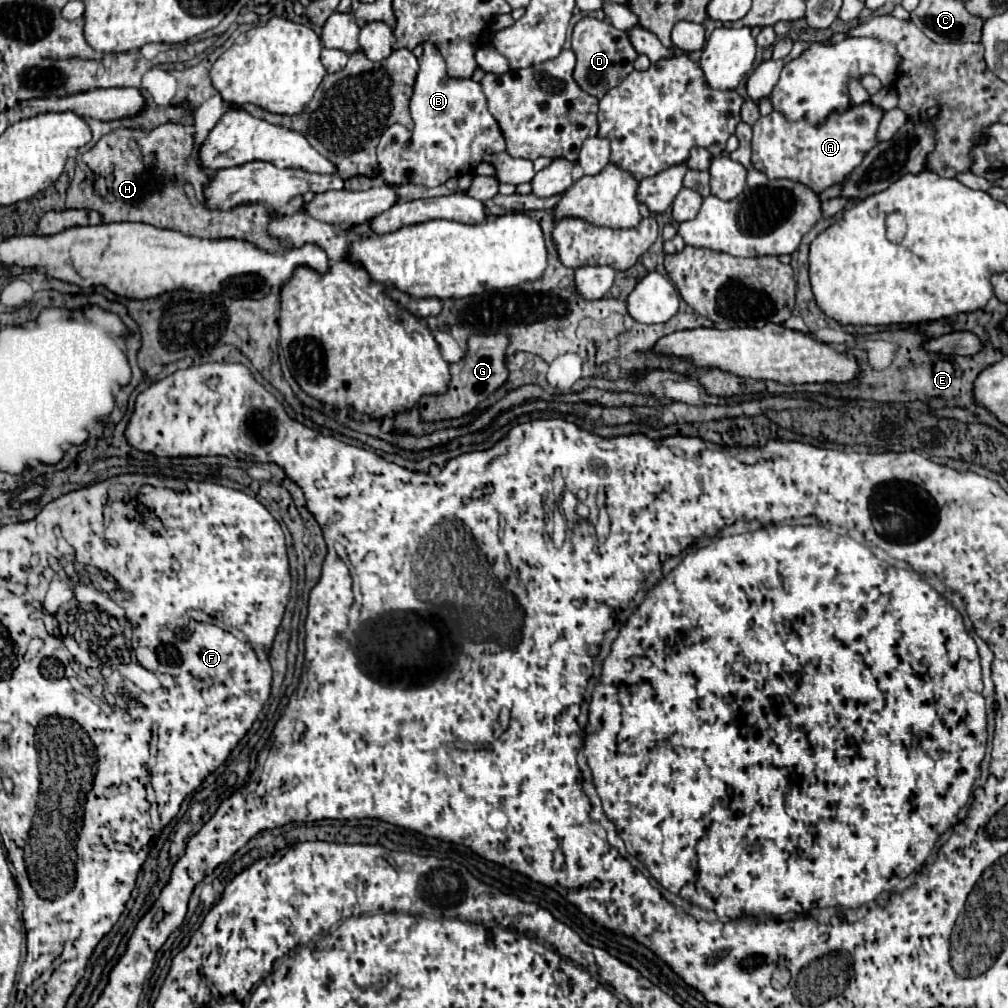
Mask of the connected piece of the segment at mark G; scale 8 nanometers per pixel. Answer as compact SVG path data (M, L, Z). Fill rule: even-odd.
M474 334L468 340L468 352L462 362L450 364L450 388L446 394L440 396L426 396L420 400L420 420L422 422L436 422L436 420L450 420L460 418L472 412L480 402L484 402L496 388L500 388L508 378L508 368L504 364L504 352L508 346L508 338L504 334Z

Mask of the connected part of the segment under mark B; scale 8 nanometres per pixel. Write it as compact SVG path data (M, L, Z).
M424 42L422 46L424 54L420 58L414 96L410 100L414 128L406 130L404 126L394 124L382 134L378 144L378 162L382 170L380 178L388 184L440 186L448 178L474 172L480 162L490 162L496 168L500 182L530 182L534 178L532 162L506 154L504 136L494 116L488 112L486 96L480 84L450 78L440 50L430 42Z

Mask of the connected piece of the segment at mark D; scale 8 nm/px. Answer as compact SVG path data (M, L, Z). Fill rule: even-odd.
M584 16L578 20L572 32L572 50L576 54L576 68L574 68L574 80L576 84L588 92L590 96L596 96L598 100L616 84L620 84L634 68L634 60L638 52L632 48L632 42L628 40L628 34L614 28L612 24L606 24L602 20Z

